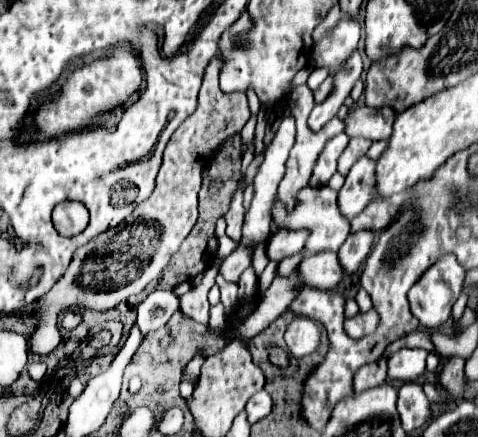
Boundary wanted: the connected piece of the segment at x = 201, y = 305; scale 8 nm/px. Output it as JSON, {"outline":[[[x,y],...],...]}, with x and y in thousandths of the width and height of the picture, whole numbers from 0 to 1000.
{"outline":[[[446,604],[444,613],[431,618],[423,645],[414,654],[402,654],[397,668],[389,668],[381,682],[377,682],[377,705],[389,723],[406,728],[410,737],[423,737],[431,741],[435,737],[435,709],[439,709],[439,696],[435,696],[435,664],[448,654],[448,636],[456,627],[456,606]]]}

